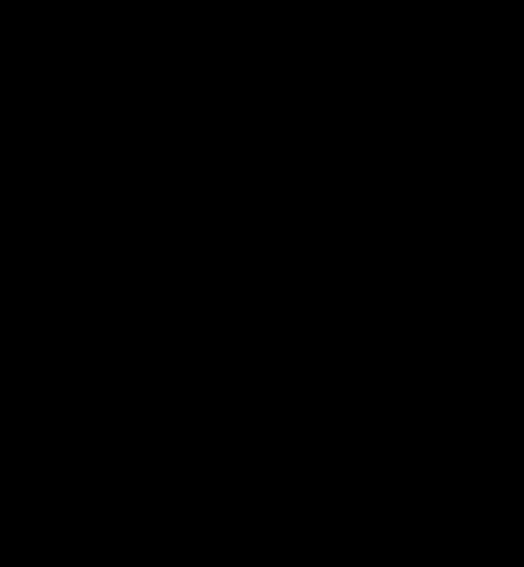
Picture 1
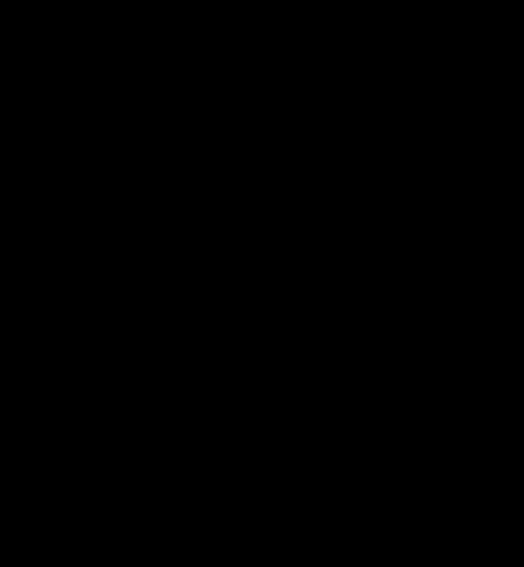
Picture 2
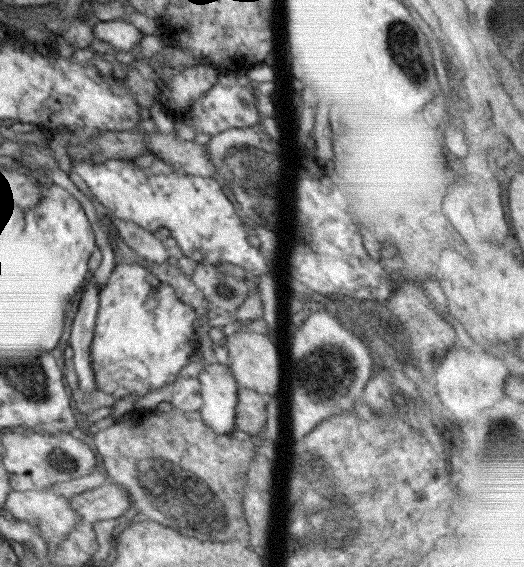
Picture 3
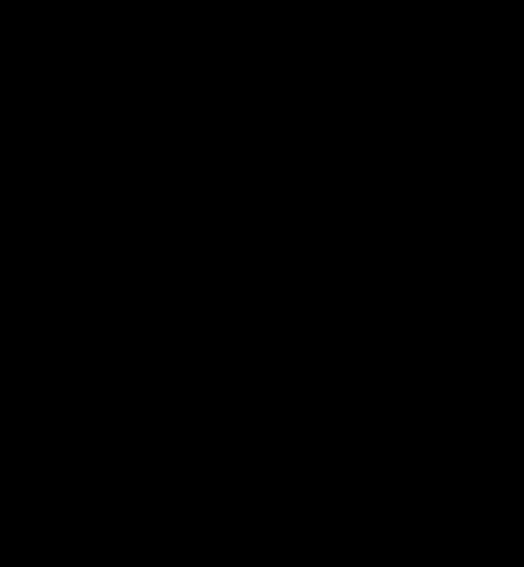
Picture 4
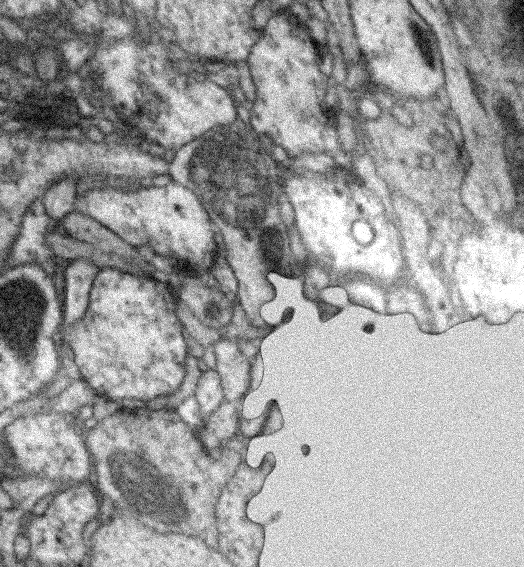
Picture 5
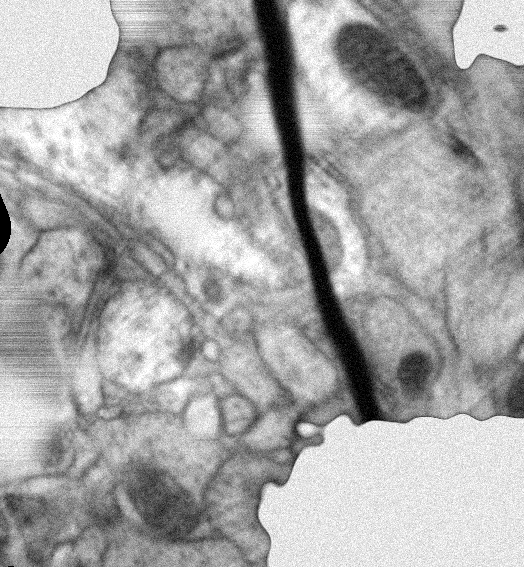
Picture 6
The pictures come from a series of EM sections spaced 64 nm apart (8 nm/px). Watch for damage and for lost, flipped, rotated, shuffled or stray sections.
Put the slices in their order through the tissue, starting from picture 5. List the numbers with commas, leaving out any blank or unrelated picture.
5, 3, 6

